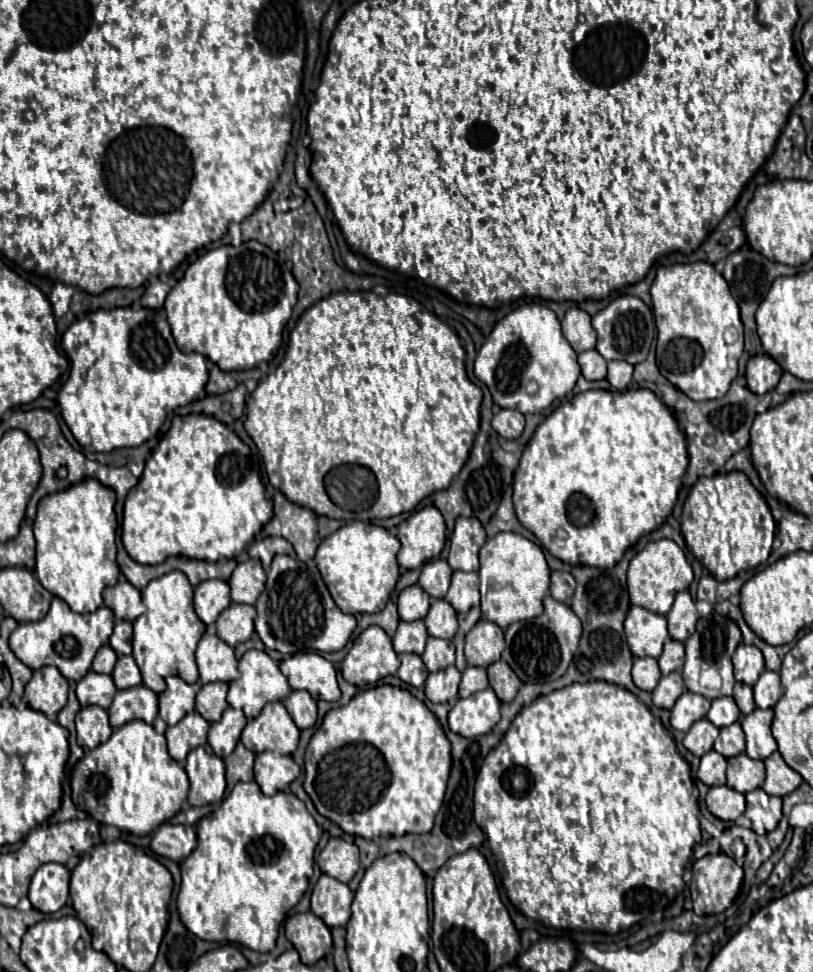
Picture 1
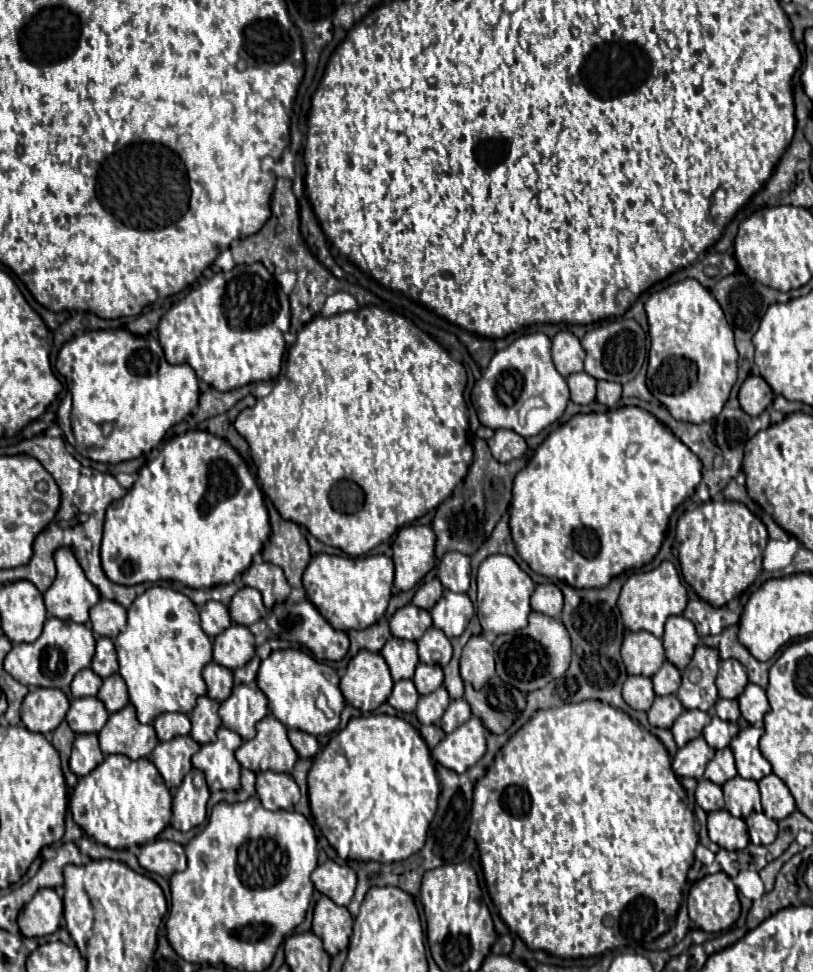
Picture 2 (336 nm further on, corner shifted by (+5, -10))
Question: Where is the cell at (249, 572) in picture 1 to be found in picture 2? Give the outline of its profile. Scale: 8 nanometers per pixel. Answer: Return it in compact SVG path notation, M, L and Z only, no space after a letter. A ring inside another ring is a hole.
M242 587L238 593L232 597L230 603L230 617L244 627L250 627L252 623L260 621L266 615L266 607L262 603L262 595L258 589L252 587Z

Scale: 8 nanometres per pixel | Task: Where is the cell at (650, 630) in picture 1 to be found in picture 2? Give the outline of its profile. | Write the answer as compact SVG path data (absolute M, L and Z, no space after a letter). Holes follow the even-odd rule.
M648 631L628 633L624 637L622 659L630 675L642 677L652 677L666 661L662 641L654 635L648 635Z

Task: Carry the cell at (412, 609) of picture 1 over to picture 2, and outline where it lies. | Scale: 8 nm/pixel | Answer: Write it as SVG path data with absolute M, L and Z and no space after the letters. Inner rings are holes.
M412 603L402 607L402 609L398 609L394 613L394 617L390 619L390 631L398 639L418 641L428 627L432 627L430 613L420 609L420 607L416 607L416 605L412 605Z

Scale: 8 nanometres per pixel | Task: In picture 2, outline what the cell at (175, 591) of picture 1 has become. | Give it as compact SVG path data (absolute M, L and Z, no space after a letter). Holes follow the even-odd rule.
M150 587L138 595L128 607L126 631L122 631L116 641L116 655L120 663L120 675L128 685L130 703L138 711L140 723L152 723L162 713L190 713L200 695L206 695L206 683L202 679L202 669L212 661L212 641L200 627L198 607L182 593L166 587Z

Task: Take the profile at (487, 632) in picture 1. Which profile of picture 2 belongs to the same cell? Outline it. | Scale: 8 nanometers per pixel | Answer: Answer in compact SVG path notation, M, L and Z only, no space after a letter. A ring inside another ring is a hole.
M470 637L462 651L460 659L460 675L466 683L472 683L474 689L484 687L492 675L495 675L495 659L492 655L492 645L482 637Z

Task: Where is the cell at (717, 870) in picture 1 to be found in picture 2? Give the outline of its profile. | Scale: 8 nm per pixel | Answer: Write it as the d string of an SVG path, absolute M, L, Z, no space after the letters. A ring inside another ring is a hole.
M714 873L696 881L687 899L692 923L708 933L728 929L740 917L738 891L726 873Z

